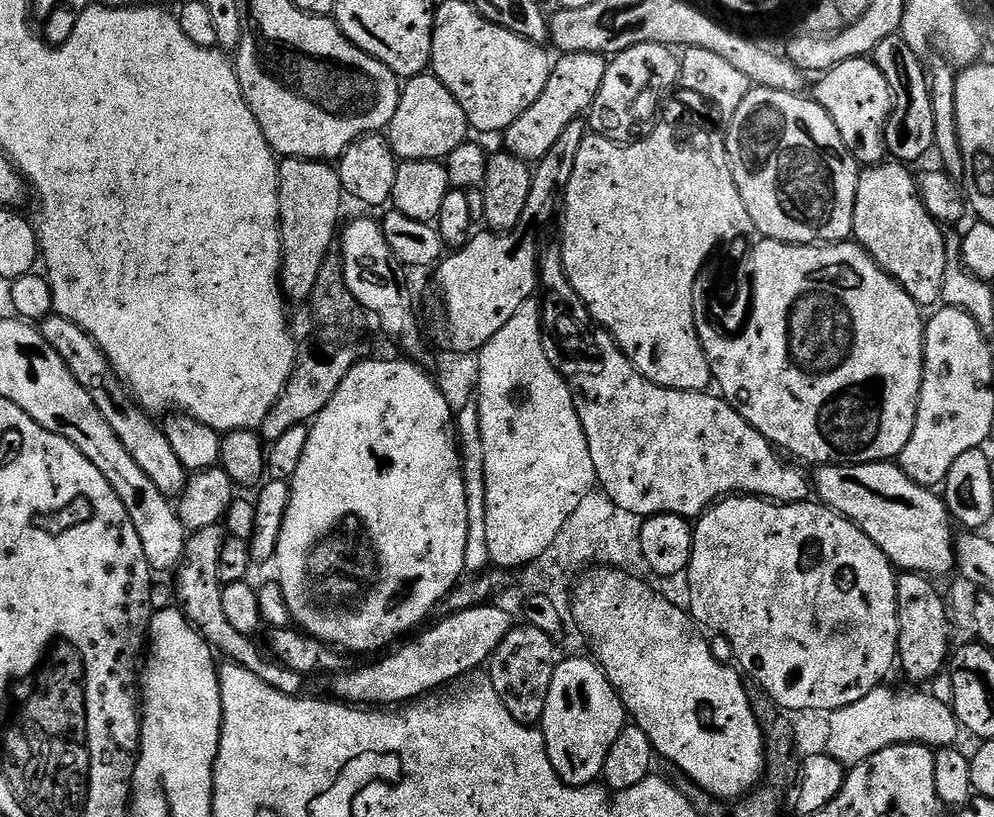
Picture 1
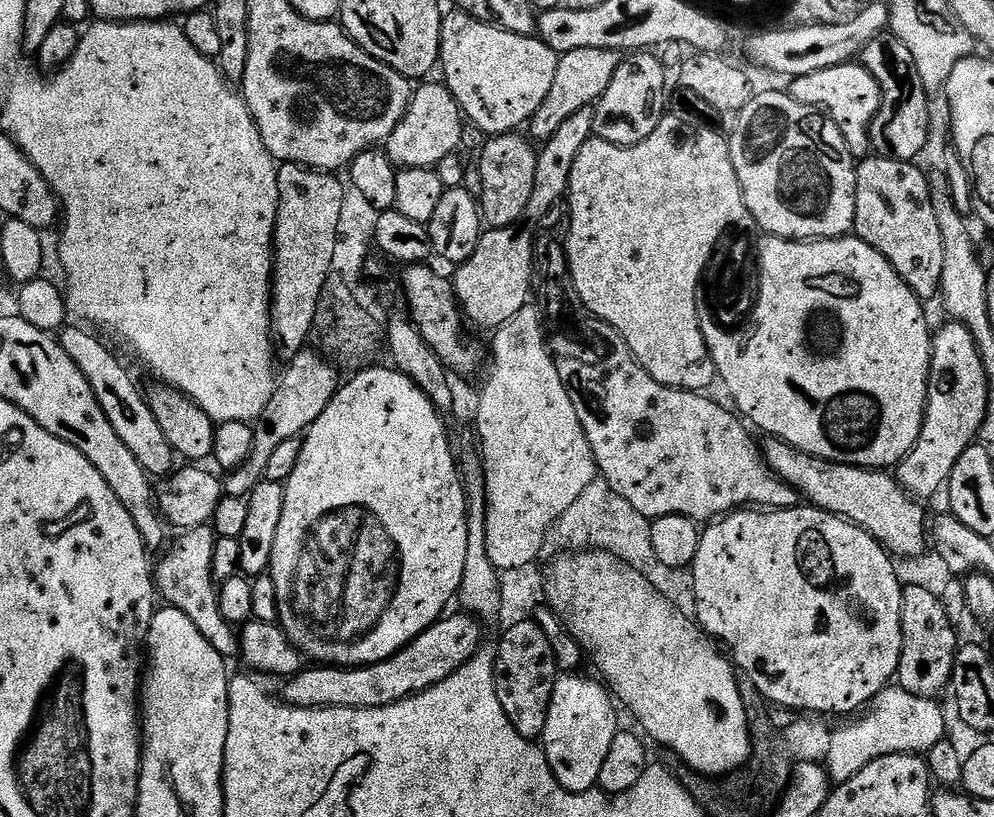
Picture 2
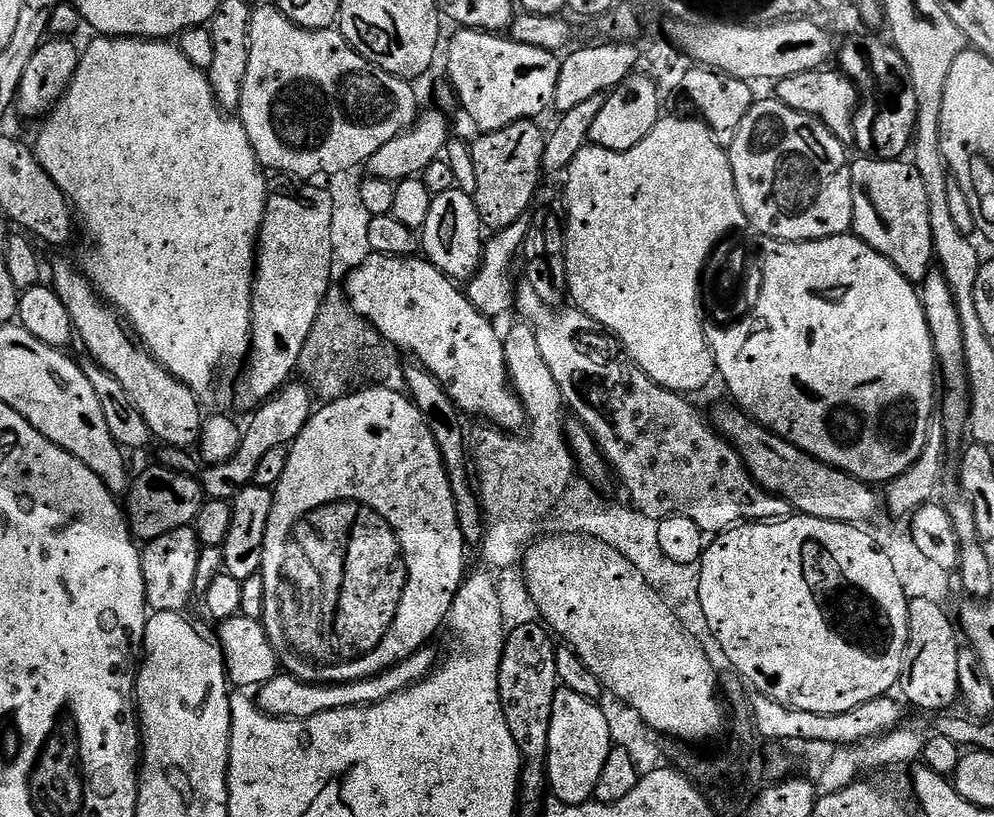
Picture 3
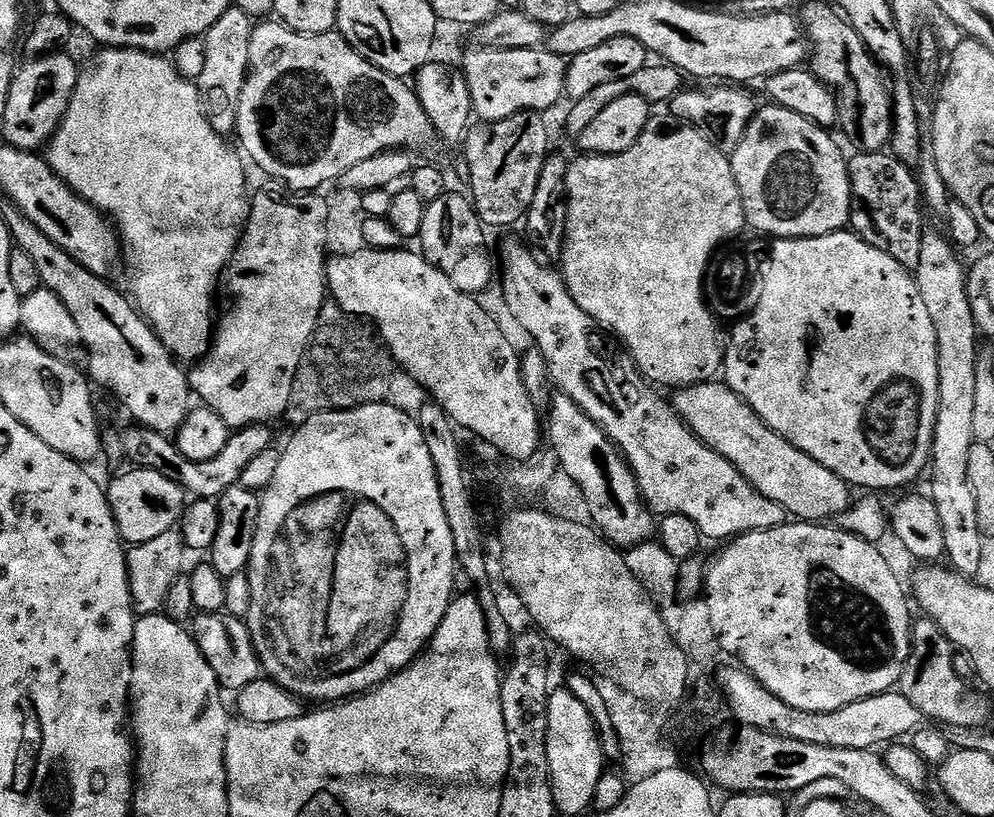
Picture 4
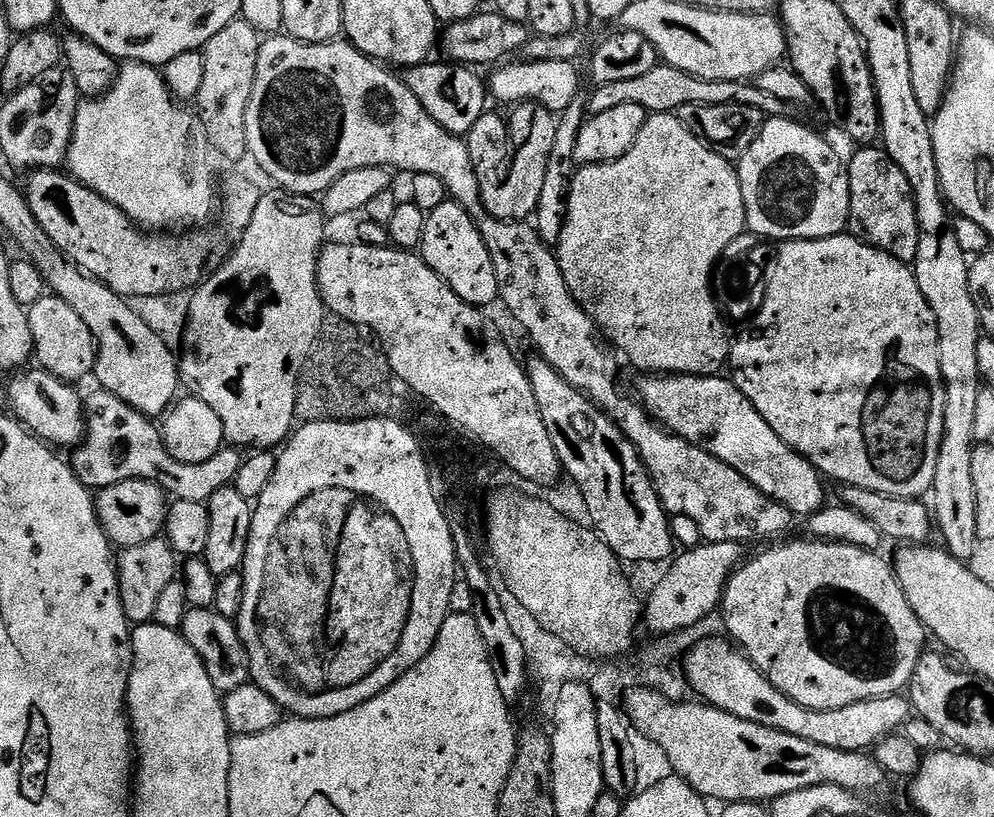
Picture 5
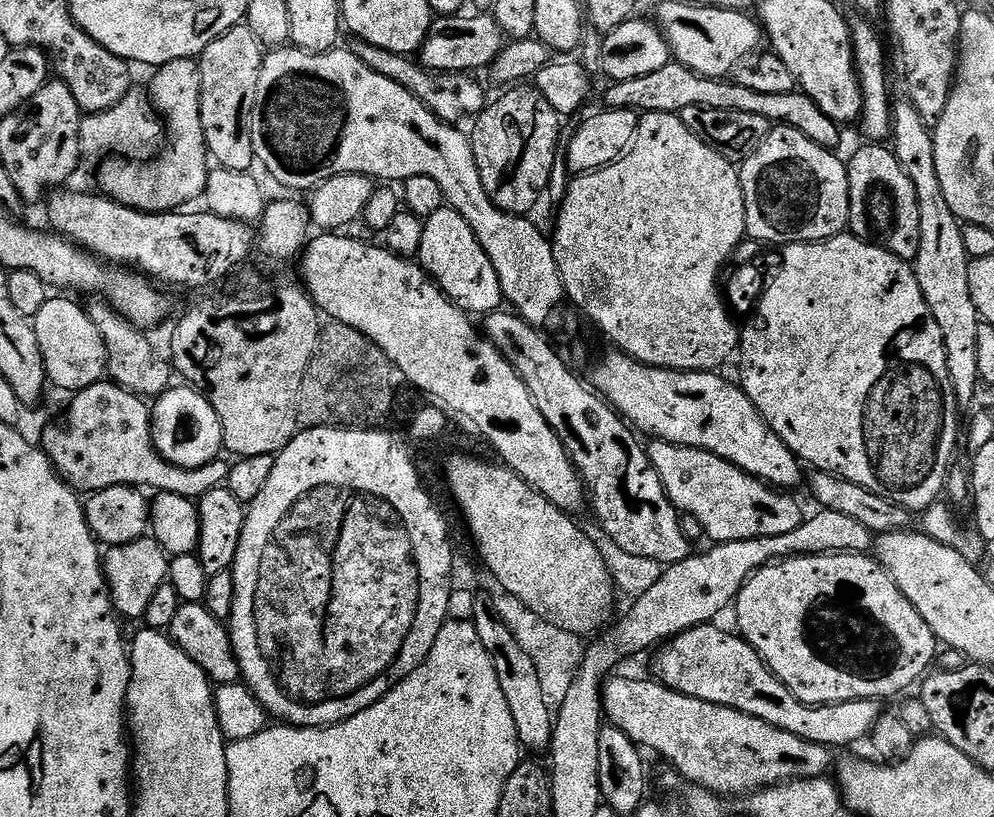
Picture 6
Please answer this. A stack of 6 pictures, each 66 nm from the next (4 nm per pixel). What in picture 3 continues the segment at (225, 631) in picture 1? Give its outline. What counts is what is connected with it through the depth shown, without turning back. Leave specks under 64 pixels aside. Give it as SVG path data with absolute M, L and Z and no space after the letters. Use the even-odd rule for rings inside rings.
M195 527L170 530L158 538L147 541L140 553L144 596L152 612L179 612L192 600L192 590L196 586L196 575L200 572L200 552L202 545Z

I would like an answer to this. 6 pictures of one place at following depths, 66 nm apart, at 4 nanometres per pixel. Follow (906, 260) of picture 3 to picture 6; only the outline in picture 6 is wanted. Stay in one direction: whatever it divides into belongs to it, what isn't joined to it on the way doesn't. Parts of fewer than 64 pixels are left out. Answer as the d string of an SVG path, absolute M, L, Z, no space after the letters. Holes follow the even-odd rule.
M868 142L865 145L865 148L860 148L853 154L852 160L847 161L848 189L850 190L848 228L851 229L856 224L856 212L860 212L860 200L864 200L864 192L868 192L868 184L888 184L888 188L892 188L892 196L896 196L896 236L892 236L892 252L900 260L915 261L920 245L920 219L918 218L918 194L914 194L914 182L910 182L910 178L906 178L906 170L902 170L891 147L880 142Z

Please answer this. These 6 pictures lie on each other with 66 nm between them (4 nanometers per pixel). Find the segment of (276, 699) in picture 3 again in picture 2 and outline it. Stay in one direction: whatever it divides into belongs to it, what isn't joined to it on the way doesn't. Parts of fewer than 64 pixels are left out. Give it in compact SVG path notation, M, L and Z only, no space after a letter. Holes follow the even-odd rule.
M457 613L436 621L402 651L380 663L360 668L314 666L312 670L303 669L285 683L283 703L294 708L374 710L425 692L460 669L483 645L481 623L470 614Z

